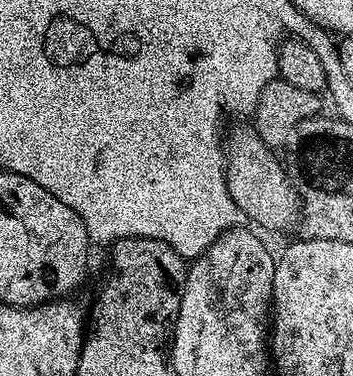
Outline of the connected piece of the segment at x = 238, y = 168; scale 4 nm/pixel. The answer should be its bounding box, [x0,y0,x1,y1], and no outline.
[224,129,300,231]

